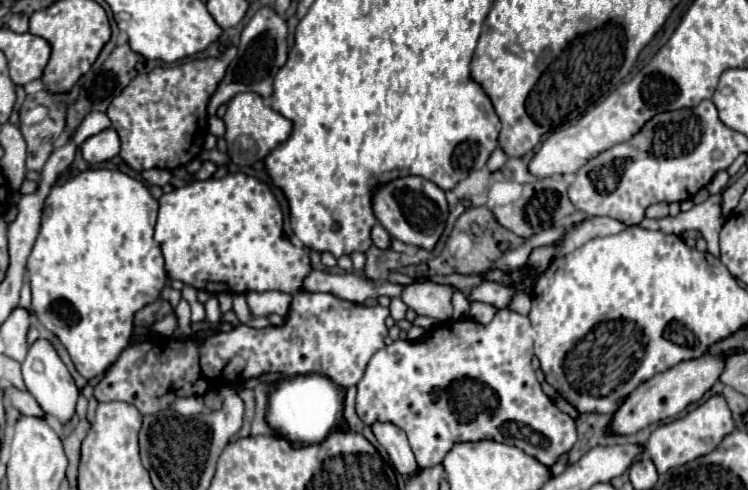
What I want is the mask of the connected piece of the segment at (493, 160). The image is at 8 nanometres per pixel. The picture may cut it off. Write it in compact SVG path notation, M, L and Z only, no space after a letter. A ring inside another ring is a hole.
M499 146L499 148L493 150L493 154L491 154L489 162L487 162L487 168L489 168L489 170L499 170L499 168L505 164L505 160L507 160L507 154L505 154L505 150Z

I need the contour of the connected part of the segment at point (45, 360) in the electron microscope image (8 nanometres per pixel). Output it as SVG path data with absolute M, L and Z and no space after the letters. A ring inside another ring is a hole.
M39 338L29 348L29 354L23 362L23 380L25 380L27 390L33 394L33 398L39 402L39 406L43 408L45 414L55 416L61 424L65 424L73 418L75 404L79 398L79 388L77 388L71 372L67 370L67 366L63 364L63 360L59 358L59 354L55 352L55 348L51 346L49 340Z

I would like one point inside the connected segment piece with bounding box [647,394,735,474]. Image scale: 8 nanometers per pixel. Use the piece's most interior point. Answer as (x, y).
(670, 445)

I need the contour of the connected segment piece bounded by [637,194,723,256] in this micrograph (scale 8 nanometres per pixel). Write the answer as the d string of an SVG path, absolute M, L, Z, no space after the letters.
M713 194L705 202L693 206L689 212L677 216L665 216L659 220L643 218L637 226L645 230L661 230L667 234L683 234L687 230L699 230L707 242L709 254L719 256L719 230L721 230L721 196Z

